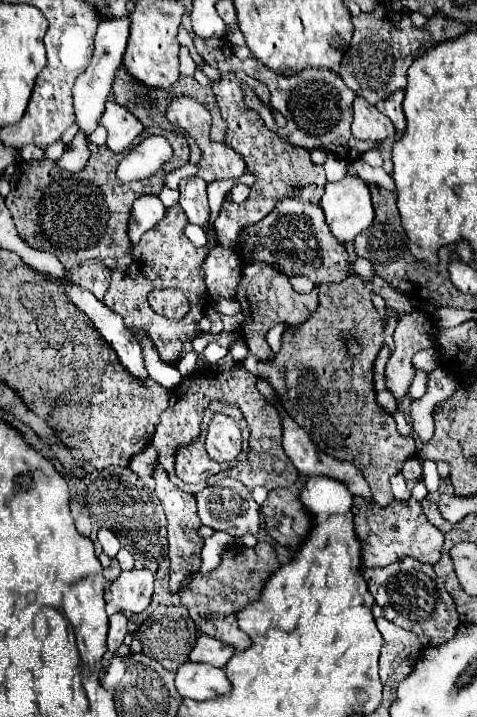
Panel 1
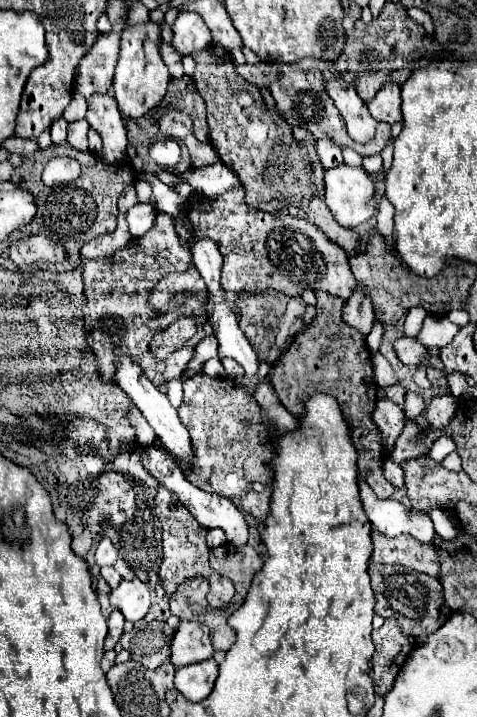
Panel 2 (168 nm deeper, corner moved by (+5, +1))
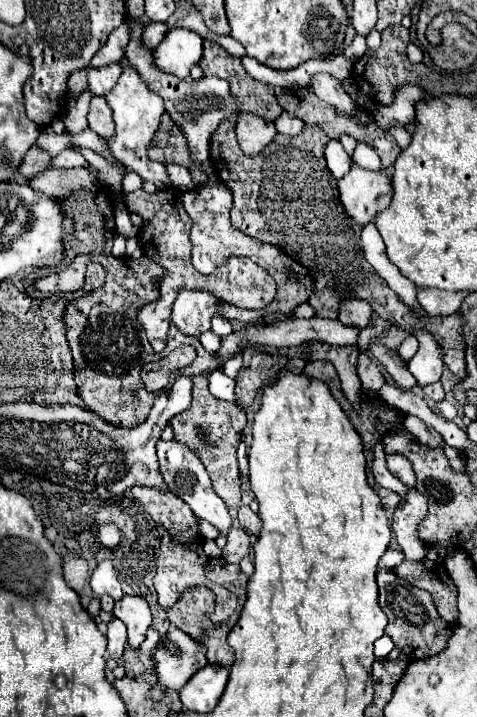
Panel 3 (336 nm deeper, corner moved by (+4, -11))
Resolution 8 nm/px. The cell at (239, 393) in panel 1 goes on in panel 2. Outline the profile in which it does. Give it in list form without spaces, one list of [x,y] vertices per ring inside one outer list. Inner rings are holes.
[[[206,374],[184,382],[184,404],[178,410],[182,424],[190,430],[194,448],[194,472],[188,472],[188,482],[194,482],[206,492],[216,492],[226,498],[242,496],[250,484],[270,484],[268,434],[258,424],[260,408],[232,378],[210,378]],[[242,418],[252,420],[252,428],[242,426]]]

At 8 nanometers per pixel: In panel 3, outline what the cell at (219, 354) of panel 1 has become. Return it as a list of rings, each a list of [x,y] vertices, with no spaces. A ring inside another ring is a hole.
[[[217,368],[209,374],[209,392],[219,400],[233,402],[235,400],[235,380],[225,376],[223,370]]]

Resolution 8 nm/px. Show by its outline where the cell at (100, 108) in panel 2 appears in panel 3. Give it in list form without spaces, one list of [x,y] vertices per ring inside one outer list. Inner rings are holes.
[[[99,96],[91,98],[87,120],[89,120],[89,128],[91,128],[93,132],[97,132],[101,138],[111,140],[111,138],[115,136],[113,112],[111,112],[111,108],[107,106],[107,100],[105,100],[105,98],[99,98]]]

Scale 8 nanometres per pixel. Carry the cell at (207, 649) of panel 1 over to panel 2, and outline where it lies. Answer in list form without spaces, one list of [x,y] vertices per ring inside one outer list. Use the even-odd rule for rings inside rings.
[[[180,622],[170,644],[170,662],[174,668],[208,660],[214,648],[208,638],[208,628],[200,622]]]

